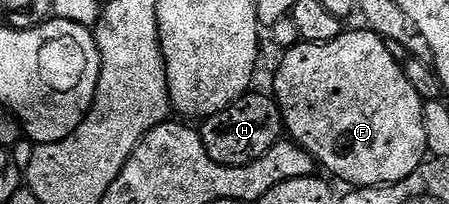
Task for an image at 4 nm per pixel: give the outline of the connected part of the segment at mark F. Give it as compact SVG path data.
M359 28L349 32L341 32L337 38L330 40L326 44L314 44L313 42L301 42L298 46L292 46L290 49L283 51L284 59L280 62L280 67L276 70L276 79L273 80L272 86L276 105L280 107L284 117L285 131L290 135L291 141L296 145L308 151L313 159L321 167L324 166L332 174L337 174L344 182L352 182L353 187L367 188L369 186L387 186L393 182L400 182L403 178L408 178L420 167L421 162L425 161L428 154L428 145L426 144L426 128L424 127L424 104L423 98L414 92L410 80L406 80L403 65L391 54L389 43L385 42L378 34L373 34L367 28Z

